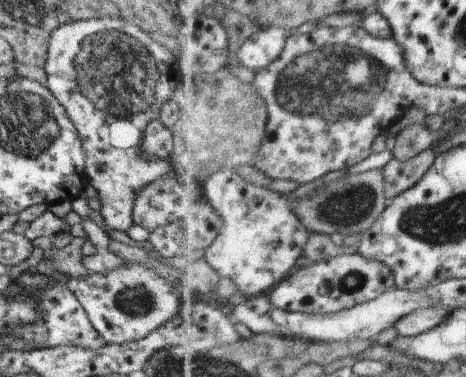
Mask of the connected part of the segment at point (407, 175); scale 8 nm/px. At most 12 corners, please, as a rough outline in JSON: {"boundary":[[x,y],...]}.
{"boundary":[[432,148],[411,161],[396,157],[384,168],[392,202],[416,187],[434,167]]}

